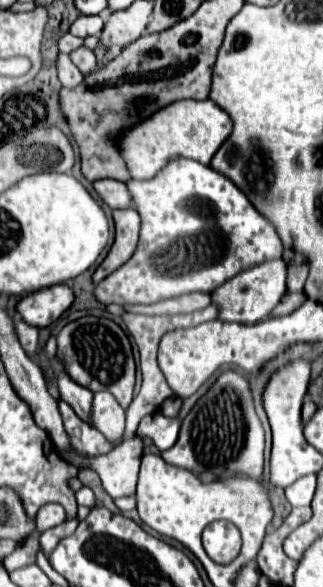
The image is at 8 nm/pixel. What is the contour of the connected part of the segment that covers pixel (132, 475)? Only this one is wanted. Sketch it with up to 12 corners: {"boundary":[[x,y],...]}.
{"boundary":[[142,439],[122,441],[108,455],[86,459],[106,493],[118,499],[136,491]]}

